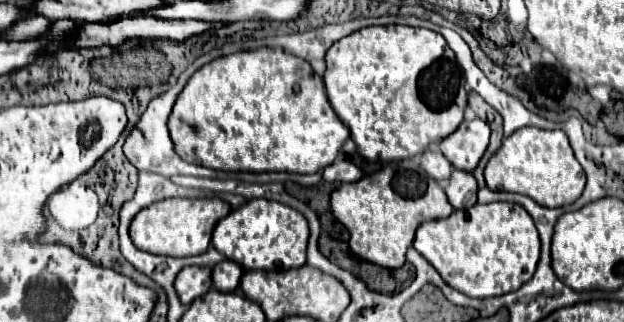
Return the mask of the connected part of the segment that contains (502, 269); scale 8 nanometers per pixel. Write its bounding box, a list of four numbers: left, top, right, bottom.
[413,203,541,299]

